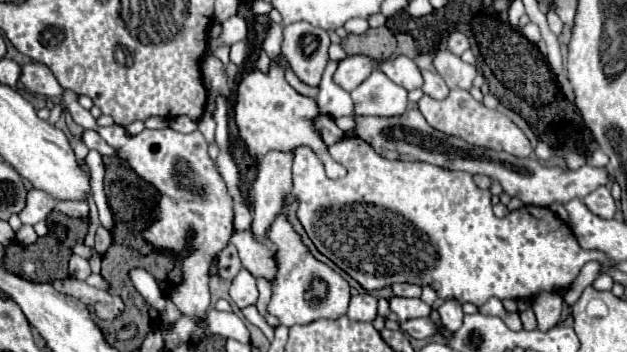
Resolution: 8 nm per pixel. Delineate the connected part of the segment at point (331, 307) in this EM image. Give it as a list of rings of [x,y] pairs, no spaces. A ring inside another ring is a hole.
[[[277,216],[275,222],[271,224],[271,242],[277,246],[277,262],[279,262],[279,272],[273,282],[273,296],[267,306],[267,310],[281,320],[283,326],[295,326],[295,324],[311,324],[315,320],[327,318],[327,320],[337,320],[343,314],[347,314],[347,304],[349,304],[349,284],[347,280],[337,274],[333,268],[327,264],[321,264],[311,256],[311,252],[301,244],[297,232],[291,228],[291,224],[285,220],[285,216]],[[321,280],[325,282],[325,294],[315,294],[313,282]]]

